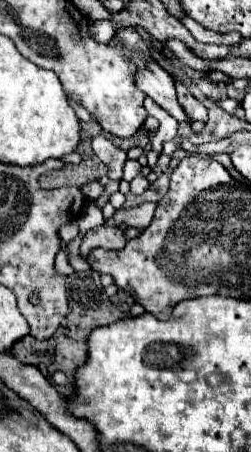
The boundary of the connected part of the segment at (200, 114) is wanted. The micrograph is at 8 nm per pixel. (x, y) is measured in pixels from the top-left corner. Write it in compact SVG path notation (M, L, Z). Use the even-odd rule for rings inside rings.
M177 83L177 99L191 121L201 121L201 123L207 121L207 109L187 91L183 83Z

